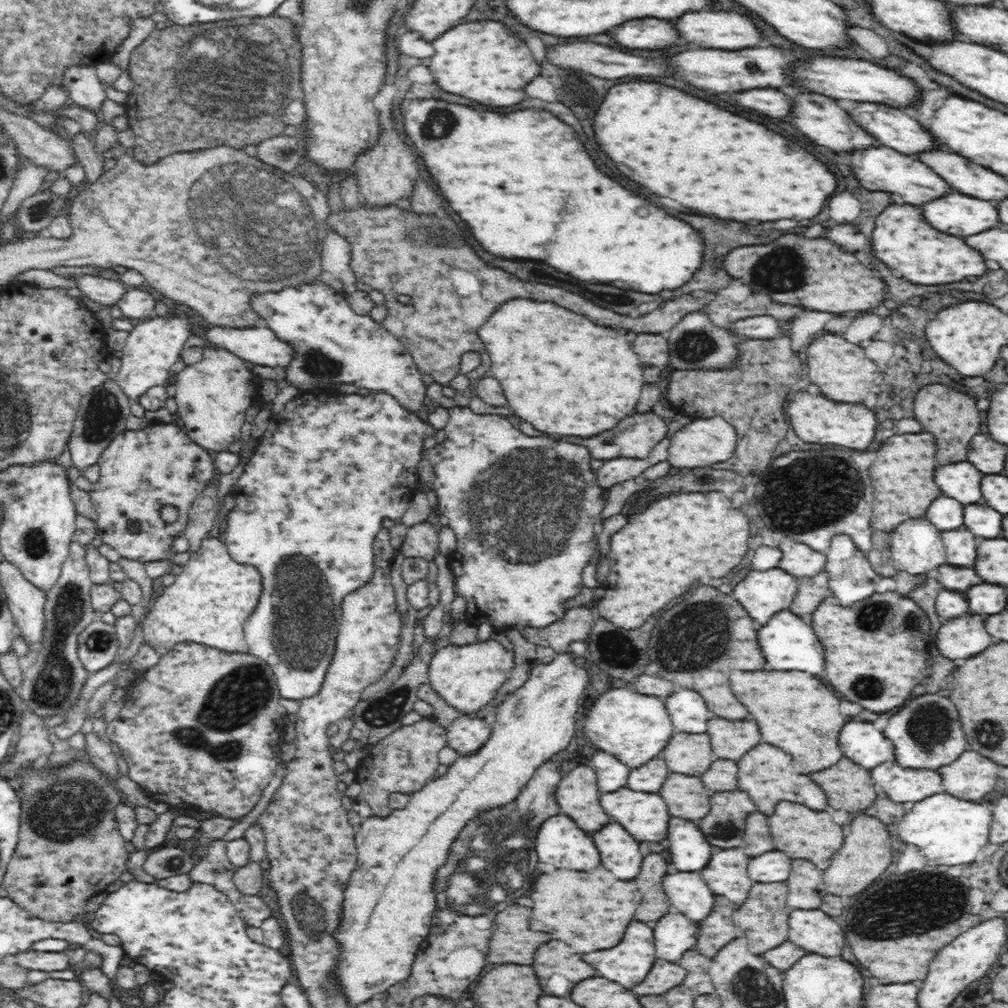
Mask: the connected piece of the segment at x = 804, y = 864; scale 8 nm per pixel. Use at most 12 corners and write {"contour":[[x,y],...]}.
{"contour":[[791,859],[787,905],[819,908],[828,893],[823,871]]}

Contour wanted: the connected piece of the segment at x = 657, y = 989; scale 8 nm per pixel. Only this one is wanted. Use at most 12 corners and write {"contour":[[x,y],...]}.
{"contour":[[656,959],[636,996],[663,995],[683,984],[687,971],[678,963]]}

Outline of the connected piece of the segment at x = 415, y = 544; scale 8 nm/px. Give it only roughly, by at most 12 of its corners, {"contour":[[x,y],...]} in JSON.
{"contour":[[427,521],[408,528],[401,554],[434,559],[438,532]]}

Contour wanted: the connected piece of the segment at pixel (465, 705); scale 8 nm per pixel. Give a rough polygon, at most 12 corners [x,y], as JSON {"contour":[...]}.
{"contour":[[493,639],[448,644],[428,684],[473,715],[510,677],[514,655]]}

